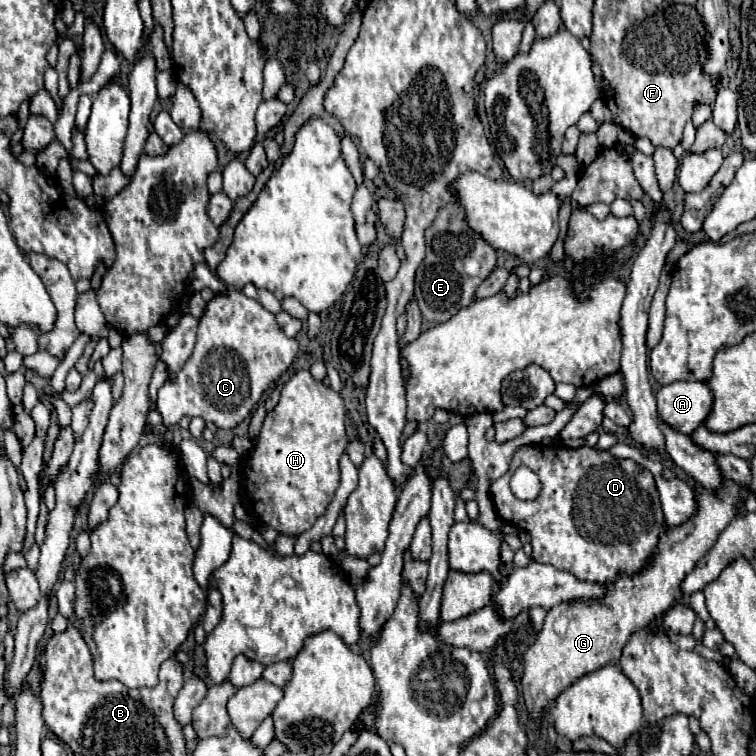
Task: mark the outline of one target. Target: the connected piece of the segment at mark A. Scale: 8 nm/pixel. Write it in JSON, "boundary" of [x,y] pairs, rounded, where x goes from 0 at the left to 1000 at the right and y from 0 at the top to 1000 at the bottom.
{"boundary":[[[889,505],[868,519],[868,532],[878,561],[915,574],[939,548],[942,519],[931,505]]]}

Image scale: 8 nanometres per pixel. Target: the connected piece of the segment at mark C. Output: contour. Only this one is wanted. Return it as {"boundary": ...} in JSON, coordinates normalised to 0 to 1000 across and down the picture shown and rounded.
{"boundary":[[[299,381],[272,402],[272,410],[262,431],[259,460],[249,474],[249,479],[243,481],[243,487],[233,495],[230,505],[220,505],[209,516],[206,542],[214,550],[217,566],[235,561],[241,550],[267,550],[272,558],[283,558],[288,566],[296,569],[310,566],[331,548],[331,542],[344,529],[344,524],[386,484],[394,466],[397,460],[392,447],[381,447],[370,437],[360,413],[354,413],[339,397],[325,394],[320,386],[310,381]]]}

